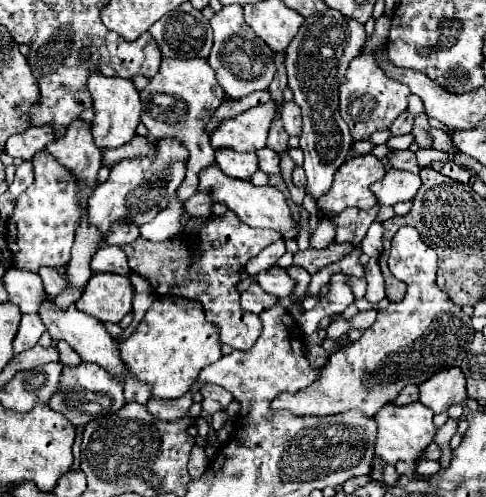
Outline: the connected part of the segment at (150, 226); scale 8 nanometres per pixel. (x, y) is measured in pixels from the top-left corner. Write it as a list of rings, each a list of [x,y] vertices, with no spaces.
[[[174,196],[168,202],[168,206],[164,208],[164,212],[160,212],[160,216],[156,216],[152,222],[140,226],[140,236],[150,242],[160,242],[160,240],[180,234],[184,230],[184,224],[186,224],[186,220],[184,220],[184,212],[182,212],[182,202],[178,202],[178,198]]]

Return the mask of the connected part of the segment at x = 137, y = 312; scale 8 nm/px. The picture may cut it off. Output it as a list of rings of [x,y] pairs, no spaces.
[[[132,274],[130,282],[132,282],[132,286],[134,286],[134,290],[136,290],[136,296],[134,296],[134,319],[132,320],[130,326],[123,330],[121,339],[114,340],[117,344],[128,338],[130,334],[134,332],[136,326],[138,326],[138,322],[142,320],[144,312],[150,308],[152,300],[156,298],[156,294],[152,292],[152,286],[150,286],[150,284],[148,284],[148,280],[144,280],[142,276]]]

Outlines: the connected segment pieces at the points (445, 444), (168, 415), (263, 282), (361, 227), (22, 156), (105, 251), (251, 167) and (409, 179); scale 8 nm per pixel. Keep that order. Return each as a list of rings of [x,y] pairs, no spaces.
[[[448,418],[448,422],[436,430],[436,436],[434,436],[434,442],[440,446],[440,464],[442,468],[446,468],[450,464],[450,458],[452,458],[452,448],[450,448],[450,438],[456,434],[456,428],[458,428],[458,420],[454,418]]]
[[[184,394],[176,400],[160,400],[160,398],[150,398],[146,408],[148,412],[152,412],[152,416],[156,418],[162,418],[164,422],[168,420],[180,420],[186,416],[188,408],[192,404],[192,396],[190,394]]]
[[[272,266],[260,274],[254,276],[256,282],[260,284],[260,288],[268,294],[274,294],[278,298],[284,298],[284,296],[290,296],[292,294],[292,288],[294,288],[294,282],[288,278],[286,270],[284,268],[278,268],[278,266]]]
[[[378,206],[370,208],[370,210],[358,210],[358,208],[346,208],[340,214],[332,216],[330,220],[336,226],[336,236],[334,242],[336,244],[360,244],[362,238],[366,236],[370,224],[374,222],[378,214]]]
[[[30,126],[22,134],[14,134],[6,142],[6,154],[18,160],[30,160],[38,150],[44,150],[56,136],[52,136],[52,128],[46,126]]]
[[[106,244],[100,246],[92,258],[92,270],[130,276],[128,258],[124,256],[124,250],[120,246],[106,246]]]
[[[228,148],[216,150],[216,164],[226,176],[240,180],[248,180],[258,170],[254,152],[232,152]]]
[[[388,170],[386,176],[370,186],[374,196],[378,198],[378,204],[394,206],[398,202],[410,202],[414,194],[418,192],[422,180],[418,174],[412,172],[400,172],[400,170]]]

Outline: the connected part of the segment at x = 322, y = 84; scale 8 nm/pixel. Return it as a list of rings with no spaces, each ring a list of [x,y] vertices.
[[[326,10],[324,16],[304,18],[298,36],[286,48],[284,68],[288,72],[288,86],[294,92],[294,102],[300,106],[304,122],[300,148],[304,152],[304,170],[308,178],[306,192],[314,198],[328,192],[332,186],[332,176],[346,160],[352,144],[348,126],[338,110],[338,88],[350,60],[362,52],[366,40],[368,36],[363,24],[353,19],[346,20],[336,10]]]

